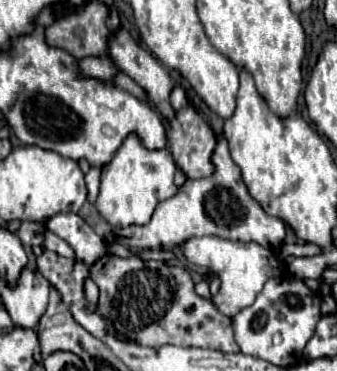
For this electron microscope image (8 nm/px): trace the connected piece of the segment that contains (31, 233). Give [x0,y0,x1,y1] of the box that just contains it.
[18,221,44,247]

